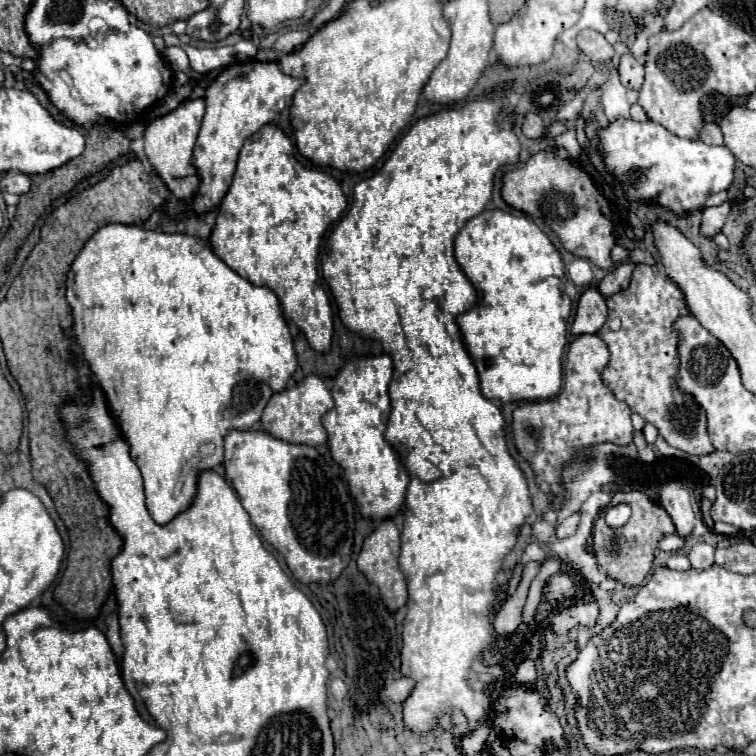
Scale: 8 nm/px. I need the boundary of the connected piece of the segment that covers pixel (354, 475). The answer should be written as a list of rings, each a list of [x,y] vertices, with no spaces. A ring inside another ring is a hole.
[[[389,356],[349,360],[337,374],[333,384],[335,406],[323,416],[323,426],[329,434],[329,450],[333,460],[345,470],[349,492],[359,504],[363,518],[389,520],[397,516],[405,504],[409,474],[399,462],[395,448],[383,438],[389,420],[389,384],[393,362]]]

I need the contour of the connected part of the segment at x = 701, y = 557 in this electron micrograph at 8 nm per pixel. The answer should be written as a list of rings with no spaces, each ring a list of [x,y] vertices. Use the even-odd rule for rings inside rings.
[[[697,542],[691,552],[689,552],[689,560],[691,560],[691,566],[697,568],[697,570],[703,570],[703,568],[709,568],[713,564],[713,552],[715,548],[711,544],[705,544],[705,542]]]

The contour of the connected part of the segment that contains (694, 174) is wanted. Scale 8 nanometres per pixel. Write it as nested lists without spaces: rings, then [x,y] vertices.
[[[619,118],[599,134],[599,146],[609,172],[619,180],[629,200],[657,198],[661,206],[675,214],[701,210],[707,196],[733,184],[735,156],[725,146],[683,140],[651,120],[635,122]]]

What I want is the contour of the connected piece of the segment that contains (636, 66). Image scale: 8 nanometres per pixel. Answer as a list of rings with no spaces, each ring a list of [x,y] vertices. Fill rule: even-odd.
[[[625,52],[625,54],[621,56],[619,76],[621,76],[623,86],[639,90],[641,84],[643,84],[643,64],[641,64],[639,60],[635,60],[635,56],[633,56],[631,52]]]

